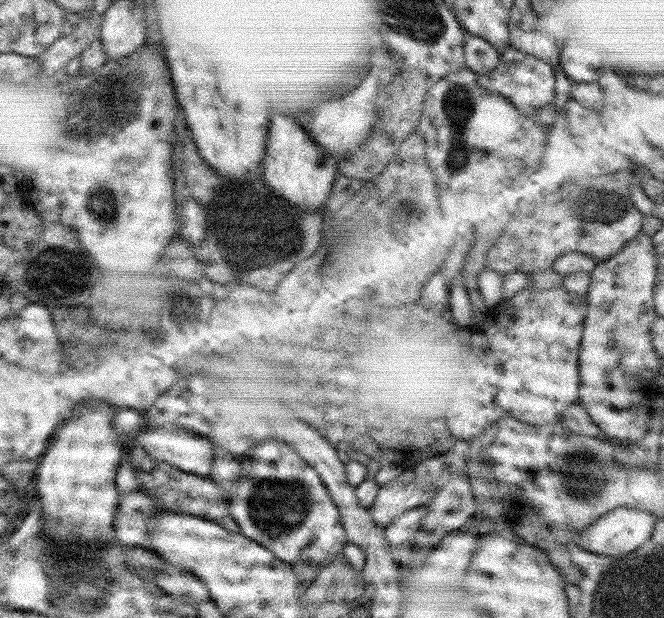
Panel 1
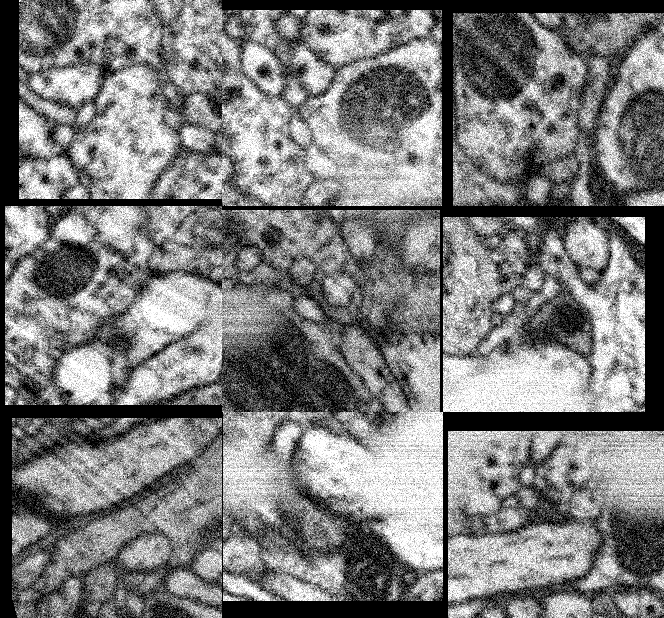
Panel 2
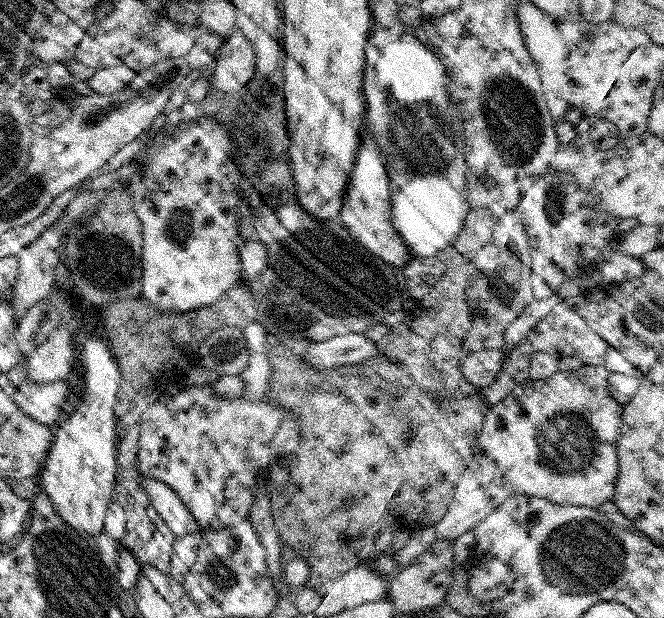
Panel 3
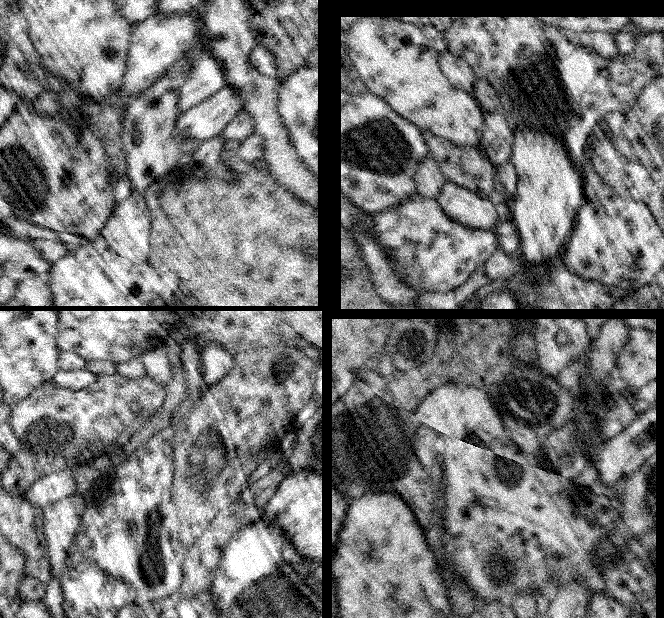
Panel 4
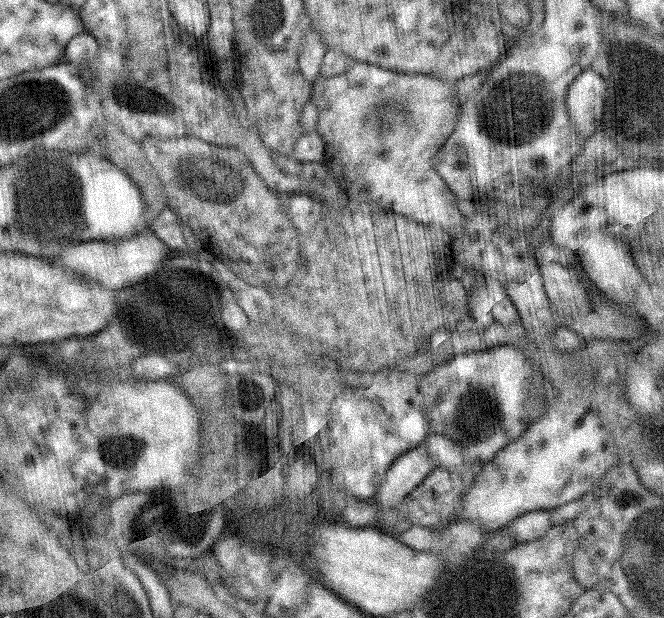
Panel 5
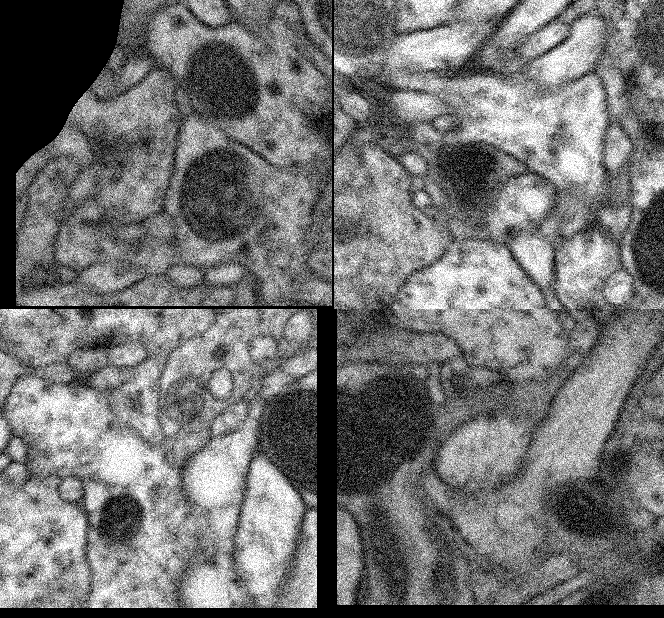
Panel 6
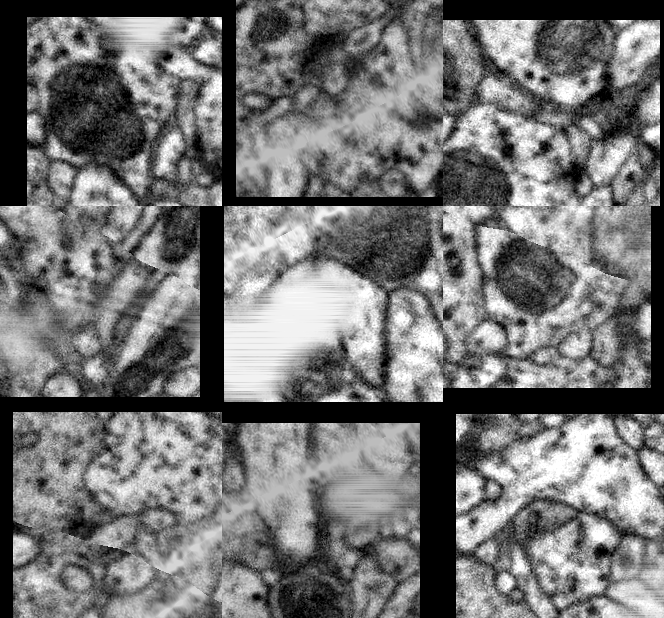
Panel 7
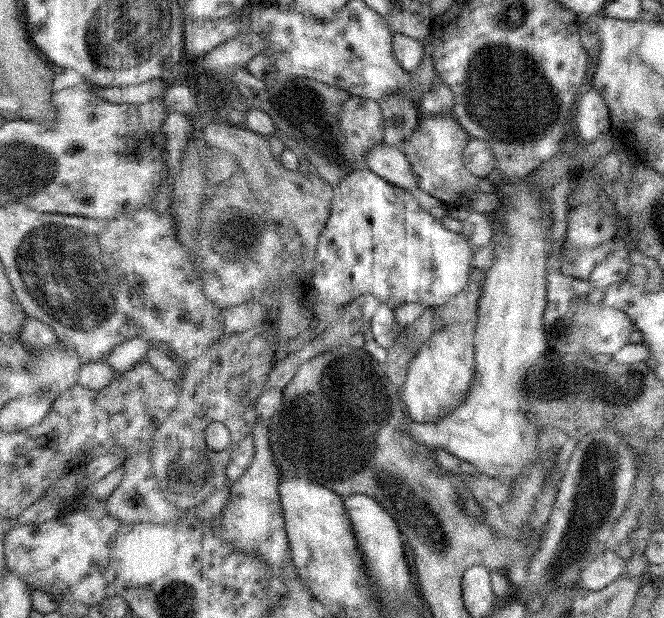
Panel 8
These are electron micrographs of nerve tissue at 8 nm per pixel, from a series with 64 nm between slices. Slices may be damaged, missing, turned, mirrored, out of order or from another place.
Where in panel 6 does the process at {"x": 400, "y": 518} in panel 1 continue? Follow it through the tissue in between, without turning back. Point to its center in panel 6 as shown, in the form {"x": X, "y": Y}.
{"x": 412, "y": 107}

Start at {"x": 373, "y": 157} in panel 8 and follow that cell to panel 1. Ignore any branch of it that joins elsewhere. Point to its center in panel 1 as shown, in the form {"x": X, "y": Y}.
{"x": 190, "y": 451}

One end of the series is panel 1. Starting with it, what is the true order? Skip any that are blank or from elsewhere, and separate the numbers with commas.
1, 4, 5, 3, 7, 2, 6, 8

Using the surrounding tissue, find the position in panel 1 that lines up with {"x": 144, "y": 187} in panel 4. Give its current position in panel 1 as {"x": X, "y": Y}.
{"x": 450, "y": 451}

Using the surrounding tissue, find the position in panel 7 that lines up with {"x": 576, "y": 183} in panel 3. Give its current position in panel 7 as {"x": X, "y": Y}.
{"x": 404, "y": 131}

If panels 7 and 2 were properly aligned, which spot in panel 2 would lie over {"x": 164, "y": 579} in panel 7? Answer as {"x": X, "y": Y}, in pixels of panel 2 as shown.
{"x": 354, "y": 383}

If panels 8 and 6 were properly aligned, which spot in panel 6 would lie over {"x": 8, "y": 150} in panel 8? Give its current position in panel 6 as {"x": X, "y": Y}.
{"x": 222, "y": 54}

